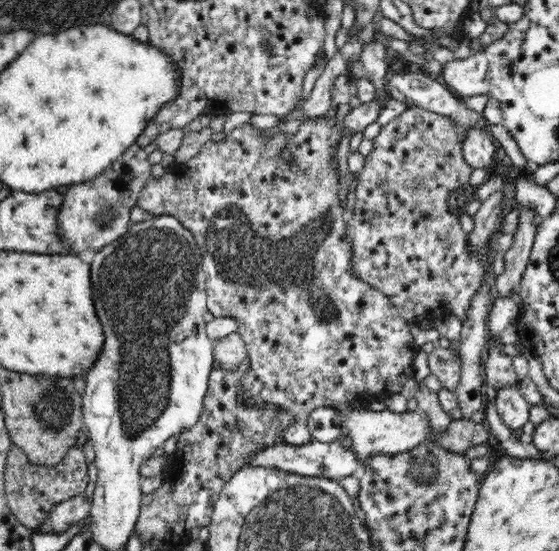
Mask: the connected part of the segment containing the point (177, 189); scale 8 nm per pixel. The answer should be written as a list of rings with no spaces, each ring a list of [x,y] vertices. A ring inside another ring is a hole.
[[[377,30],[374,34],[375,39],[370,43],[364,43],[360,53],[360,60],[363,68],[367,72],[367,80],[377,88],[377,99],[371,103],[362,103],[353,108],[346,116],[327,116],[305,118],[295,133],[277,132],[267,138],[267,134],[261,133],[261,128],[255,128],[251,124],[242,124],[235,127],[226,138],[221,141],[213,142],[211,139],[204,143],[201,151],[181,164],[175,163],[165,171],[162,177],[151,176],[145,187],[138,194],[136,205],[145,209],[145,212],[153,216],[171,215],[177,218],[179,223],[188,229],[196,239],[202,255],[202,268],[206,275],[206,294],[208,310],[214,317],[229,317],[237,322],[238,334],[243,338],[249,358],[248,372],[243,375],[240,381],[240,398],[247,407],[261,407],[261,405],[279,405],[282,409],[287,409],[296,417],[296,423],[293,423],[283,432],[283,443],[289,445],[304,445],[312,442],[307,422],[311,411],[318,407],[333,408],[335,405],[351,403],[352,401],[365,402],[367,398],[374,397],[377,393],[400,393],[405,385],[407,377],[413,376],[412,362],[416,352],[420,349],[411,335],[409,324],[406,322],[397,308],[391,304],[389,298],[379,290],[363,282],[355,272],[353,272],[353,252],[351,252],[351,238],[347,234],[346,209],[343,208],[343,202],[339,198],[339,182],[341,175],[337,175],[335,170],[335,151],[338,151],[339,137],[341,135],[355,135],[361,133],[369,125],[376,121],[379,114],[381,101],[390,99],[385,91],[384,79],[387,75],[387,69],[390,61],[394,58],[394,51],[389,47],[389,36],[381,34]],[[288,151],[292,157],[292,162],[287,164],[283,162],[281,153]]]

